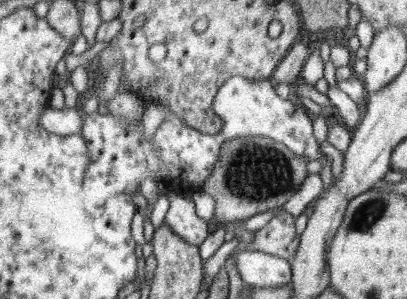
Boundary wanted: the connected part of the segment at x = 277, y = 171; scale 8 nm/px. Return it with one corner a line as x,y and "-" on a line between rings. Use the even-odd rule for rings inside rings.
245,136
224,142
220,160
203,186
203,191
215,200
214,222
247,220
285,204
309,176
309,161
305,156
295,156
284,143
273,138

